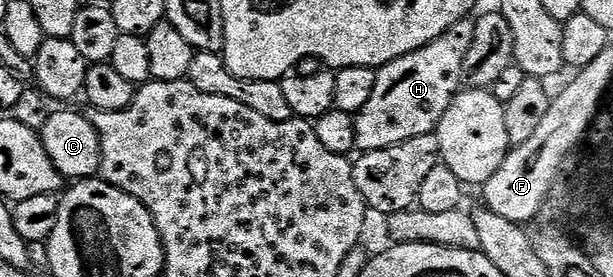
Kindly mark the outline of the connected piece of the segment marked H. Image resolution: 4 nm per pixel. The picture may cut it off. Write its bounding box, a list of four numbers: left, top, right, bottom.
[356,19,476,152]

